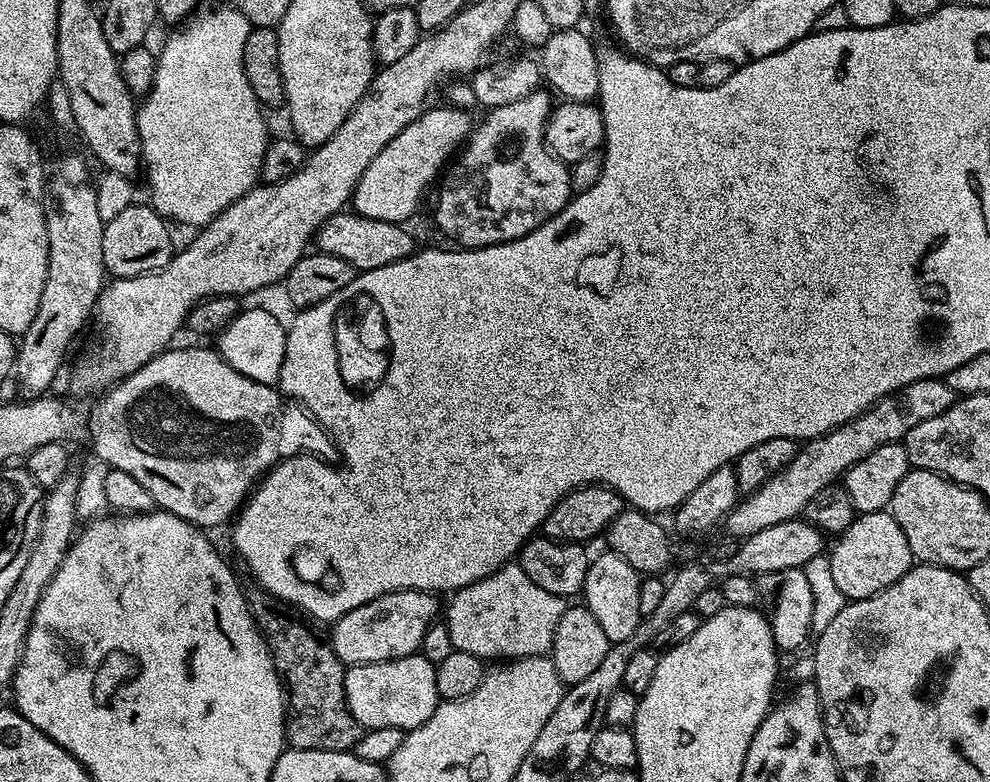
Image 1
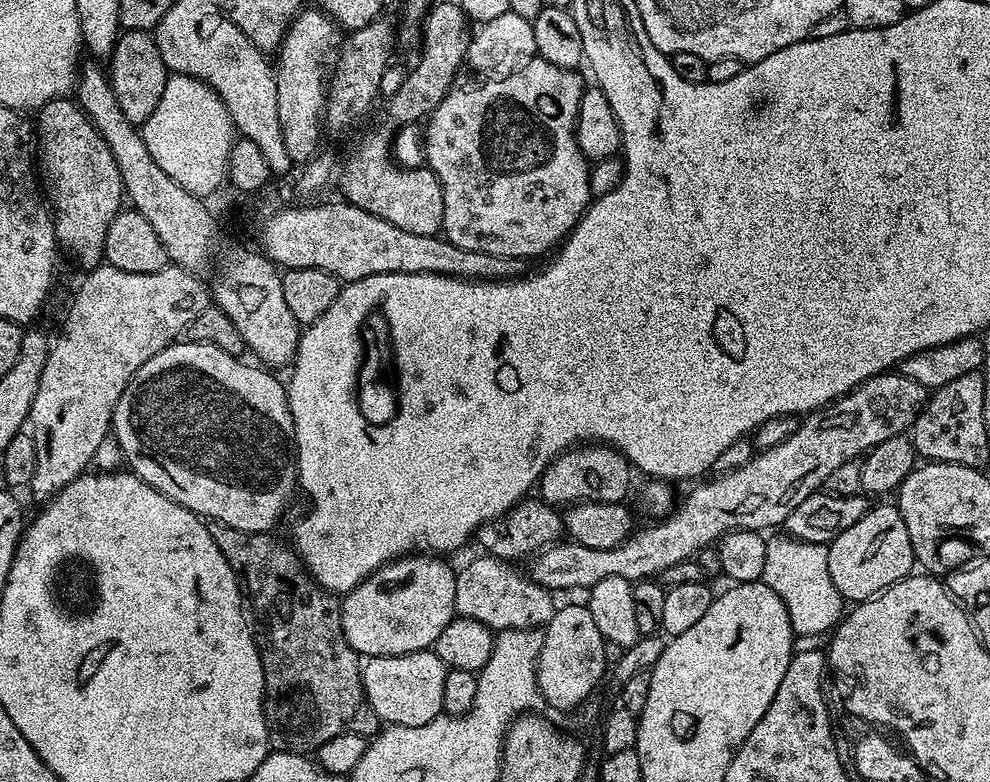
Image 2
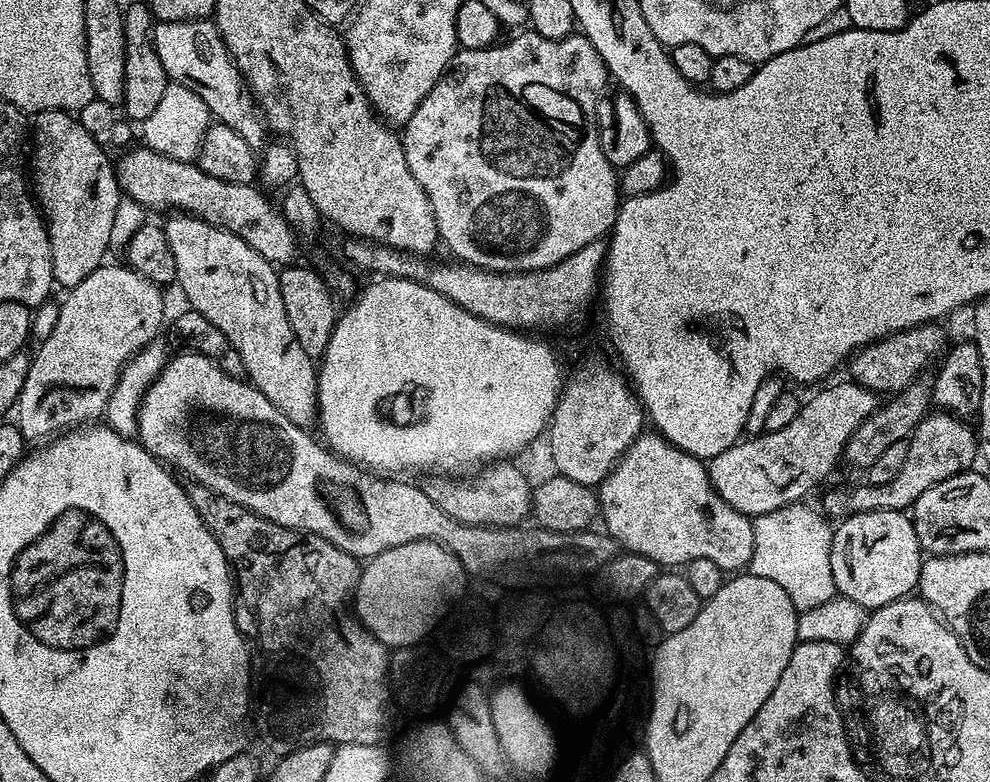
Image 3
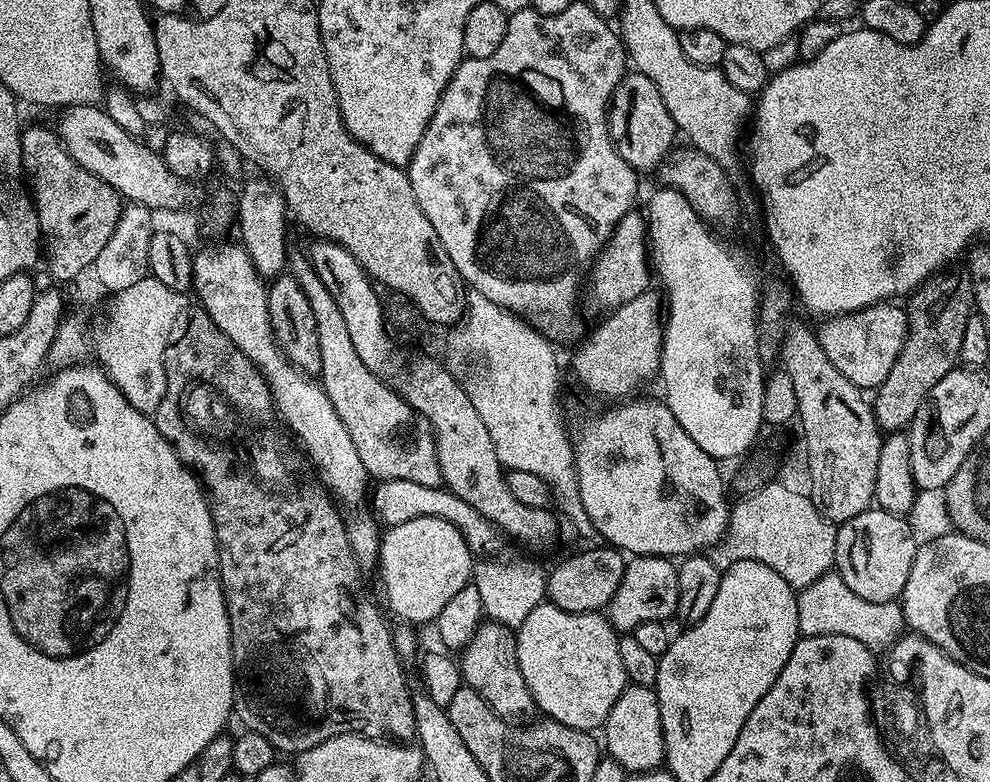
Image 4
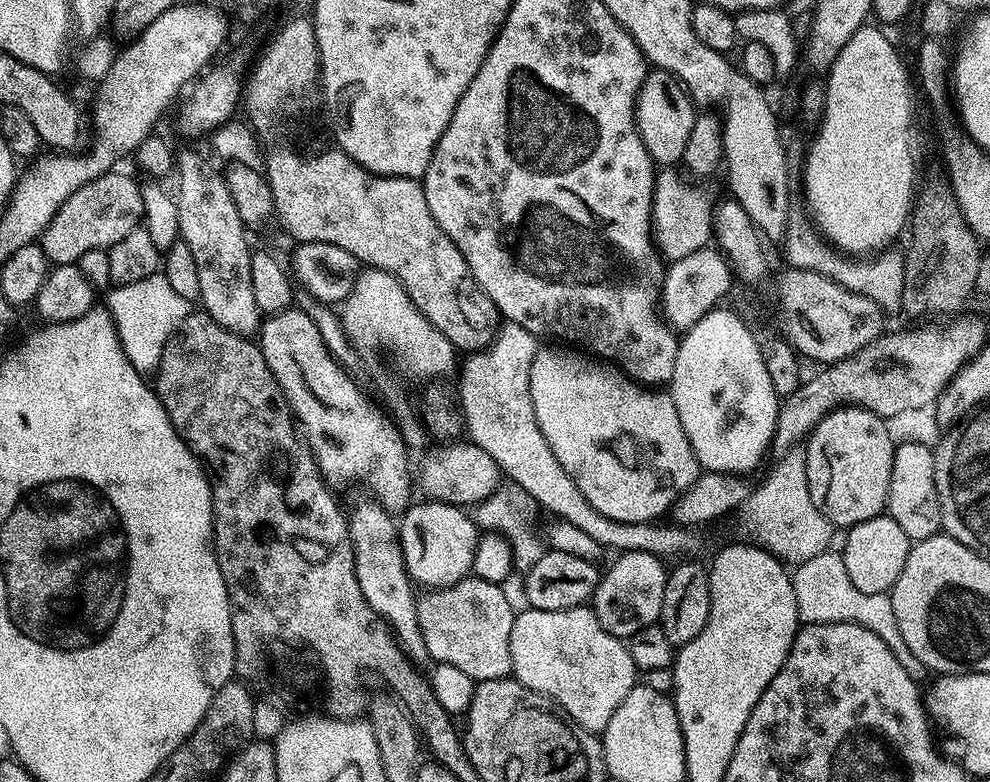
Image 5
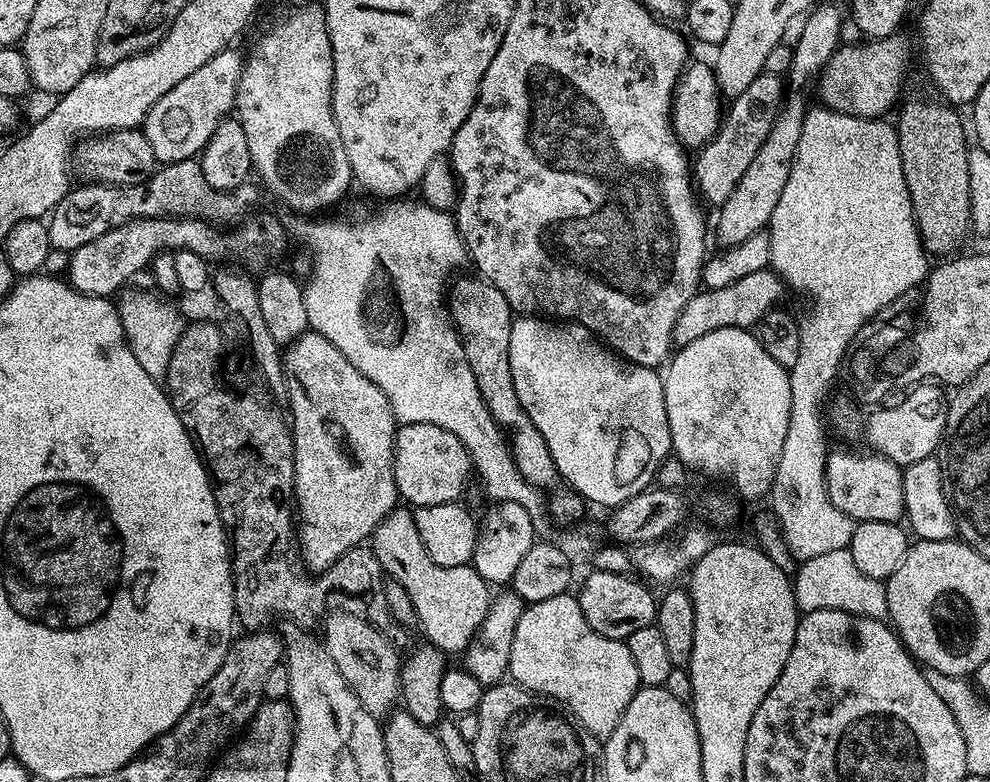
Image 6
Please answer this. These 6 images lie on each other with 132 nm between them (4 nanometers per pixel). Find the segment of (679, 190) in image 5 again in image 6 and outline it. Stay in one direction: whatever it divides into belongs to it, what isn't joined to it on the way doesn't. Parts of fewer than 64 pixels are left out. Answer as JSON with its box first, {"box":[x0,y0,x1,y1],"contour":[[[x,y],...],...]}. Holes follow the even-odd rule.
{"box":[694,75,785,205],"contour":[[[758,75],[746,90],[742,90],[728,104],[729,108],[727,105],[715,136],[695,153],[697,156],[696,160],[694,156],[694,184],[698,189],[699,199],[705,205],[722,205],[726,198],[730,198],[730,194],[734,194],[734,186],[742,179],[742,174],[746,174],[746,166],[754,162],[758,146],[766,142],[766,134],[770,134],[774,126],[776,115],[782,107],[782,97],[785,95],[783,87],[785,88],[785,85],[779,75]]]}

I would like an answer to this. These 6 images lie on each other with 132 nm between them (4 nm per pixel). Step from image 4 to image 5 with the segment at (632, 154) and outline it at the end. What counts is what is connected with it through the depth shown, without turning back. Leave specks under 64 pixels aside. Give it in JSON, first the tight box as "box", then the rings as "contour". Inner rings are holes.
{"box":[636,71,697,166],"contour":[[[649,71],[636,96],[636,132],[642,138],[652,161],[660,166],[676,166],[681,163],[697,115],[691,97],[679,80],[669,72]]]}

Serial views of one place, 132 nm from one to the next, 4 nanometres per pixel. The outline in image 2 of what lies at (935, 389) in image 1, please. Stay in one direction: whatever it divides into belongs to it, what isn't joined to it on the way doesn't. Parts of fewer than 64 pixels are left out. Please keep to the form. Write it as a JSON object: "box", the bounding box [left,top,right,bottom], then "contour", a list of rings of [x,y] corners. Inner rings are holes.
{"box":[530,370,930,590],"contour":[[[889,370],[887,372],[883,372],[881,376],[872,376],[868,380],[863,380],[863,382],[856,385],[856,387],[853,388],[851,392],[847,392],[844,396],[838,397],[838,399],[833,400],[831,404],[827,404],[824,408],[819,408],[817,410],[817,412],[807,413],[807,415],[805,415],[803,417],[803,419],[800,420],[800,428],[798,430],[794,430],[794,434],[790,434],[790,438],[786,438],[786,442],[782,442],[781,444],[779,444],[778,446],[774,446],[773,448],[766,448],[766,449],[757,451],[755,453],[755,455],[752,456],[748,462],[746,462],[745,465],[738,466],[738,468],[734,469],[732,472],[726,472],[726,473],[717,475],[714,478],[714,479],[717,479],[717,480],[705,479],[703,482],[700,482],[700,483],[705,482],[705,484],[698,485],[697,488],[694,489],[693,492],[690,493],[689,496],[686,497],[684,501],[681,502],[680,509],[678,509],[677,512],[674,513],[673,516],[669,518],[669,520],[664,520],[664,521],[661,522],[661,524],[656,524],[656,525],[653,526],[653,528],[646,529],[645,532],[640,532],[640,530],[635,531],[631,536],[627,536],[627,538],[625,538],[625,540],[623,540],[621,542],[621,544],[619,544],[618,546],[614,546],[610,550],[594,550],[594,549],[592,549],[591,546],[582,546],[581,544],[578,544],[578,543],[575,543],[575,542],[567,542],[568,544],[564,544],[565,542],[557,542],[557,543],[545,548],[544,551],[537,552],[535,556],[531,557],[531,560],[530,560],[530,565],[532,564],[532,572],[530,571],[531,579],[535,580],[536,583],[543,586],[543,588],[546,588],[546,589],[549,589],[549,590],[557,590],[556,588],[584,588],[583,590],[590,590],[598,582],[602,582],[602,578],[610,578],[611,576],[618,576],[620,578],[626,578],[627,580],[631,580],[633,582],[635,582],[637,580],[646,580],[646,579],[649,579],[649,578],[656,578],[656,577],[659,577],[670,566],[678,566],[679,564],[683,564],[685,562],[691,561],[693,558],[699,557],[700,552],[702,551],[703,548],[707,548],[709,546],[715,545],[717,543],[717,541],[719,541],[720,537],[726,535],[726,533],[728,533],[728,532],[739,532],[741,530],[765,530],[764,528],[772,528],[772,527],[775,526],[775,524],[776,524],[776,527],[780,526],[780,525],[783,525],[785,518],[788,517],[788,515],[790,514],[790,510],[794,510],[794,506],[798,506],[798,502],[802,502],[802,498],[806,498],[807,496],[809,496],[809,494],[811,494],[814,491],[823,489],[824,483],[826,482],[826,478],[830,478],[830,473],[832,471],[834,471],[834,470],[838,470],[838,466],[842,466],[842,462],[850,462],[851,460],[855,460],[857,458],[863,457],[865,454],[871,452],[872,449],[879,446],[882,442],[886,442],[886,438],[894,438],[895,436],[905,435],[905,433],[907,433],[909,431],[909,429],[911,429],[911,426],[914,423],[914,421],[916,421],[916,419],[920,416],[921,410],[923,410],[924,407],[928,405],[929,395],[930,395],[929,389],[924,388],[922,386],[922,382],[914,382],[914,378],[906,378],[898,370]]]}

